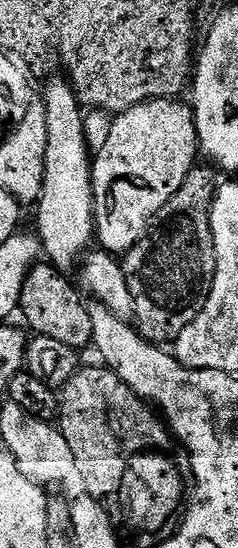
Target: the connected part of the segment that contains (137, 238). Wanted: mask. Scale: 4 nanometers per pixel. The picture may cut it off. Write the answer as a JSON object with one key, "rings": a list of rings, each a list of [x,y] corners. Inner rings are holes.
{"rings":[[[167,97],[164,99],[150,99],[147,103],[141,103],[136,105],[132,109],[121,112],[113,120],[111,125],[111,132],[108,136],[108,141],[97,148],[96,154],[92,159],[92,170],[94,173],[94,233],[96,236],[96,243],[103,251],[109,251],[111,253],[119,253],[118,251],[130,251],[141,244],[149,226],[153,223],[154,218],[160,213],[160,209],[164,209],[168,206],[170,198],[177,193],[180,189],[180,185],[184,185],[186,180],[186,174],[193,171],[196,166],[196,160],[199,158],[200,148],[198,145],[198,134],[196,133],[196,121],[194,120],[194,109],[189,102],[178,103],[177,98]]]}

